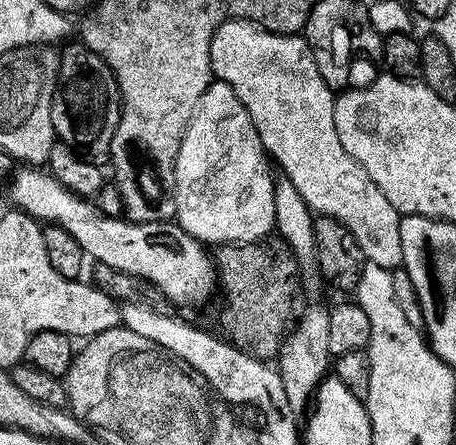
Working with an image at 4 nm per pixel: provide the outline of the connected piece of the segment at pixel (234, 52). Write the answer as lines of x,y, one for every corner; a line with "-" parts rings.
229,20
216,30
210,47
208,68
217,79
222,80
240,98
259,132
259,140
267,153
282,167
282,174
290,179
296,190
310,207
311,213
331,216
344,226
356,238
360,250
369,263
391,270
402,264
400,224
402,216
380,194
376,182
368,178
364,166
360,166
350,157
348,150
340,146
340,134
336,134
334,121
335,93
326,85
320,70
310,52
310,45
298,34
270,32
252,20

